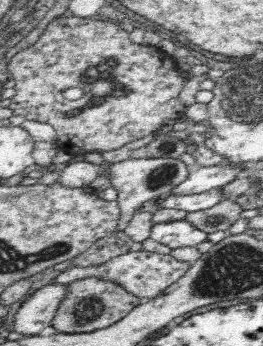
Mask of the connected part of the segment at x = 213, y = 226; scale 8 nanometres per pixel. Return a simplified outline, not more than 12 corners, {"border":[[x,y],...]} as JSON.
{"border":[[235,200],[186,212],[185,221],[207,234],[227,232],[241,217]]}

